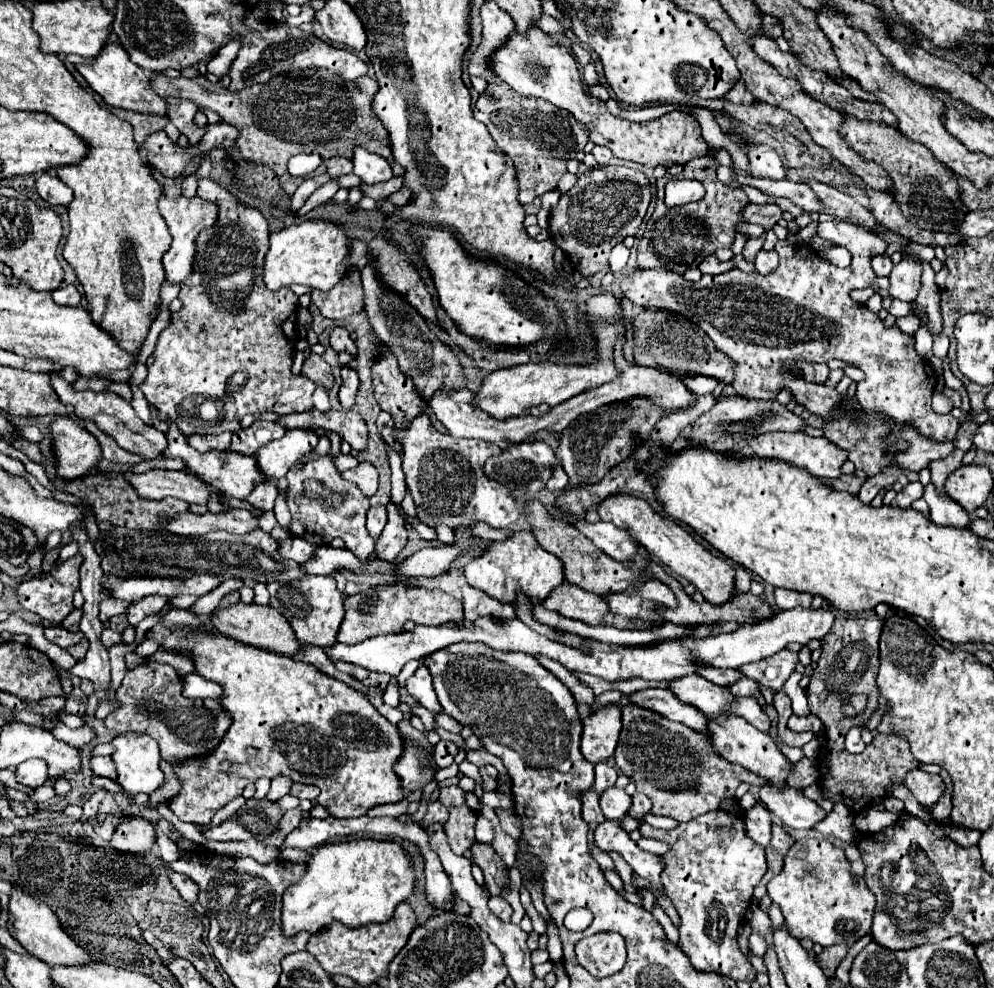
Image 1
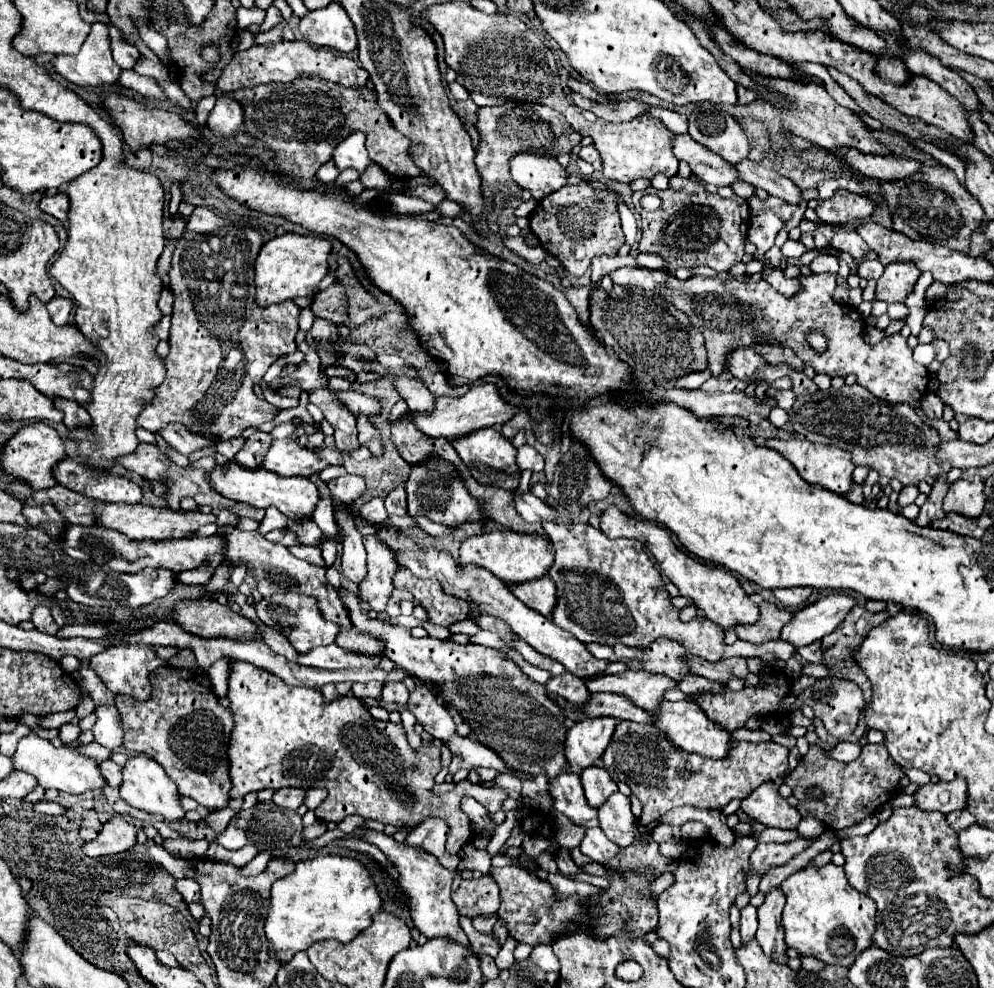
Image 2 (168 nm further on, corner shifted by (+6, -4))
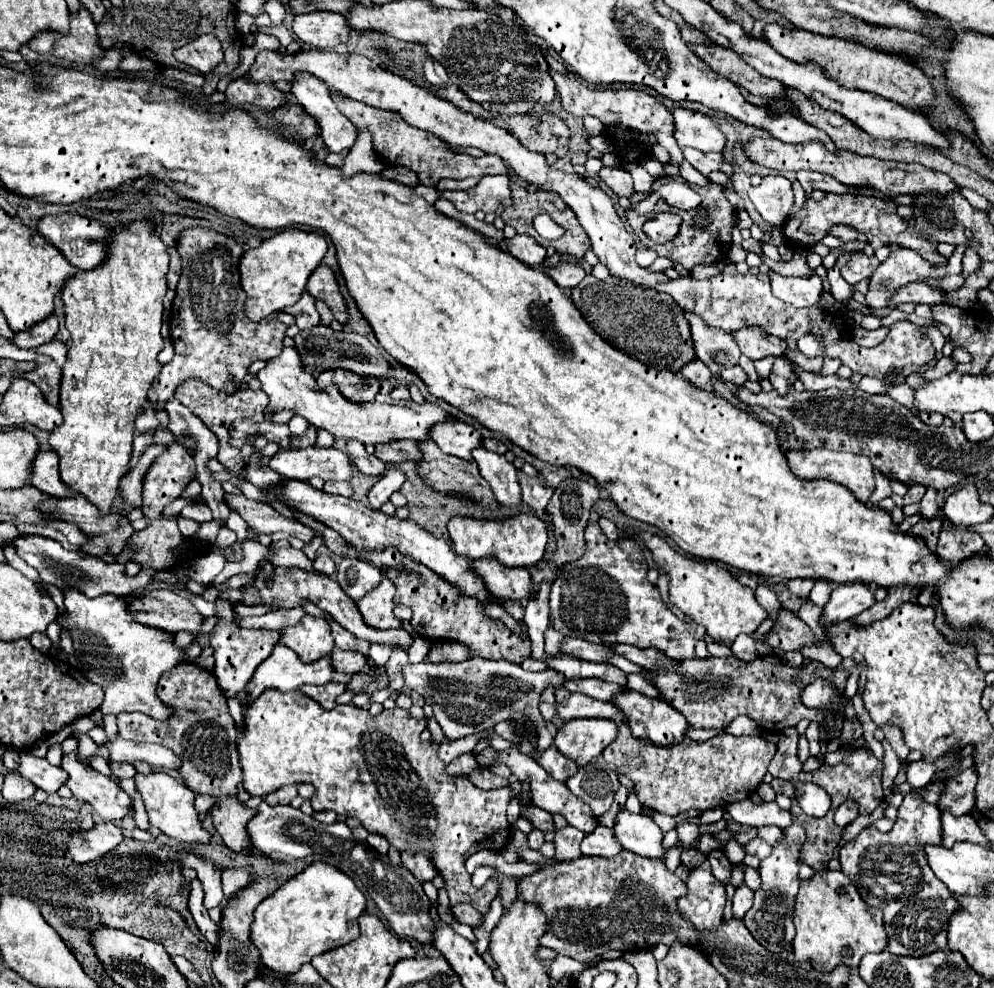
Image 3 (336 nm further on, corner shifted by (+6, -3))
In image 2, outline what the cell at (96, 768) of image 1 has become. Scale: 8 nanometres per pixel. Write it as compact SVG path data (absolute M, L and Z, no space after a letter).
M102 762L100 764L100 770L102 770L102 774L104 774L104 778L106 778L106 782L108 782L108 786L120 786L122 784L122 766L118 766L118 764L114 764L114 762Z

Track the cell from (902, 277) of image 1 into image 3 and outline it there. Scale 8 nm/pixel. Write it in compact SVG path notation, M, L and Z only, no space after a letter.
M959 245L954 251L952 257L948 257L948 261L944 265L928 265L928 261L924 261L916 251L912 249L898 249L898 251L892 251L890 257L880 263L880 267L874 271L874 275L870 277L870 287L868 287L868 293L866 293L866 303L868 307L874 307L874 309L880 309L880 307L886 307L888 301L896 295L896 291L900 287L904 287L906 283L912 283L912 281L920 281L920 279L940 279L940 277L948 277L948 275L958 275L960 269L962 269L962 253L965 252L968 245Z

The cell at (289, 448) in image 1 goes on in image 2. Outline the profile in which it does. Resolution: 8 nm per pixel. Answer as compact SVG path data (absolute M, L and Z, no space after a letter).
M274 440L262 468L280 476L310 478L326 466L344 466L344 456L338 448L324 448L322 452L314 452L298 442Z

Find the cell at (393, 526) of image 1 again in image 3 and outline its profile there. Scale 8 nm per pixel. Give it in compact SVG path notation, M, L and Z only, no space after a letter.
M382 569L380 585L372 589L368 597L362 597L358 601L358 609L370 627L376 627L376 629L402 628L400 619L392 615L392 609L394 609L392 597L394 597L394 585Z

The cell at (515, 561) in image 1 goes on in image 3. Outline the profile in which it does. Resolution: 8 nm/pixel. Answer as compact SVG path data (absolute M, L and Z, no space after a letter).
M518 515L506 521L480 521L480 519L466 519L466 517L454 517L448 523L448 531L454 543L454 551L458 555L466 555L472 561L478 559L498 559L504 567L532 567L536 565L542 555L544 547L548 543L548 529L542 519L536 519L534 515Z

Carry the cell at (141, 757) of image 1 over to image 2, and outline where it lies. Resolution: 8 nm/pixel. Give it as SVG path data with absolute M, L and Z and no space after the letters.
M132 756L128 760L128 764L124 766L124 774L122 774L124 782L120 788L120 796L138 810L144 810L148 814L158 814L168 822L178 822L184 820L186 812L180 806L180 792L176 788L176 784L168 778L168 774L164 772L164 768L160 768L158 762L154 762L152 758L146 756Z

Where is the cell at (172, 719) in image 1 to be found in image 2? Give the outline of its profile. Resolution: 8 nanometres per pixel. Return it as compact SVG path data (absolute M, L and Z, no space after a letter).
M162 666L150 674L150 682L152 682L152 698L148 702L136 702L134 698L128 696L116 696L116 708L120 712L122 728L126 734L124 736L126 750L154 758L166 770L166 774L176 782L180 794L194 798L202 808L210 812L226 808L230 802L228 792L232 788L230 774L228 774L230 770L228 744L230 744L230 732L234 728L234 720L230 710L218 702L208 672L200 668L188 670L188 668Z

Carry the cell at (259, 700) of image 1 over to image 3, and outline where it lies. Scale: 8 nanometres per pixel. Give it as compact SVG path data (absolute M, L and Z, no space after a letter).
M266 689L264 695L244 707L244 729L238 735L244 789L250 795L266 797L288 783L312 783L316 787L316 803L312 803L314 811L336 811L338 815L356 817L370 833L384 835L398 851L430 851L436 869L446 879L450 903L470 903L484 913L496 897L498 887L494 881L488 881L484 887L476 889L464 869L464 855L480 849L500 851L506 847L510 835L506 807L512 799L512 787L484 791L464 777L446 775L442 761L436 755L436 745L420 741L422 731L424 719L418 721L400 707L372 717L368 709L352 703L336 705L328 711L300 691L280 693L276 689Z

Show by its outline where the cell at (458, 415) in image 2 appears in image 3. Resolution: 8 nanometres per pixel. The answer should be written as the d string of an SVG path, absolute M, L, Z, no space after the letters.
M284 347L284 351L278 357L270 359L268 365L262 371L258 371L258 379L262 383L262 391L270 399L270 413L292 409L296 415L306 417L310 425L330 431L334 439L358 439L362 443L374 445L392 439L424 441L428 439L428 429L432 429L432 425L452 419L440 405L430 401L394 401L388 395L376 395L376 401L360 405L356 401L348 401L334 385L320 389L316 385L316 377L304 369L300 353L296 353L296 347Z

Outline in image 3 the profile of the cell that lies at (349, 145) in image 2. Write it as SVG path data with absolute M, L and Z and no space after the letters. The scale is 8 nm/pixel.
M298 73L290 89L296 95L296 101L318 121L326 147L332 153L350 151L358 139L358 129L338 111L328 87L308 73Z

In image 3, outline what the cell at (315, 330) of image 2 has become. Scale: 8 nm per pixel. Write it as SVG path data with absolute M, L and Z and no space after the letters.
M304 293L296 305L292 305L292 307L288 307L284 311L292 313L292 315L296 315L296 311L298 311L296 325L300 329L310 329L310 327L320 325L320 315L318 315L318 311L314 307L314 297L310 293Z

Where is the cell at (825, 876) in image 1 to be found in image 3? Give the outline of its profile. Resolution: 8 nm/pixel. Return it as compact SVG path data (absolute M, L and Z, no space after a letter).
M828 869L828 873L814 873L810 879L800 881L792 921L796 927L792 943L794 957L798 961L812 961L818 971L832 971L840 963L856 969L866 953L884 951L888 939L880 909L868 907L852 881L848 881L842 871L834 869Z

